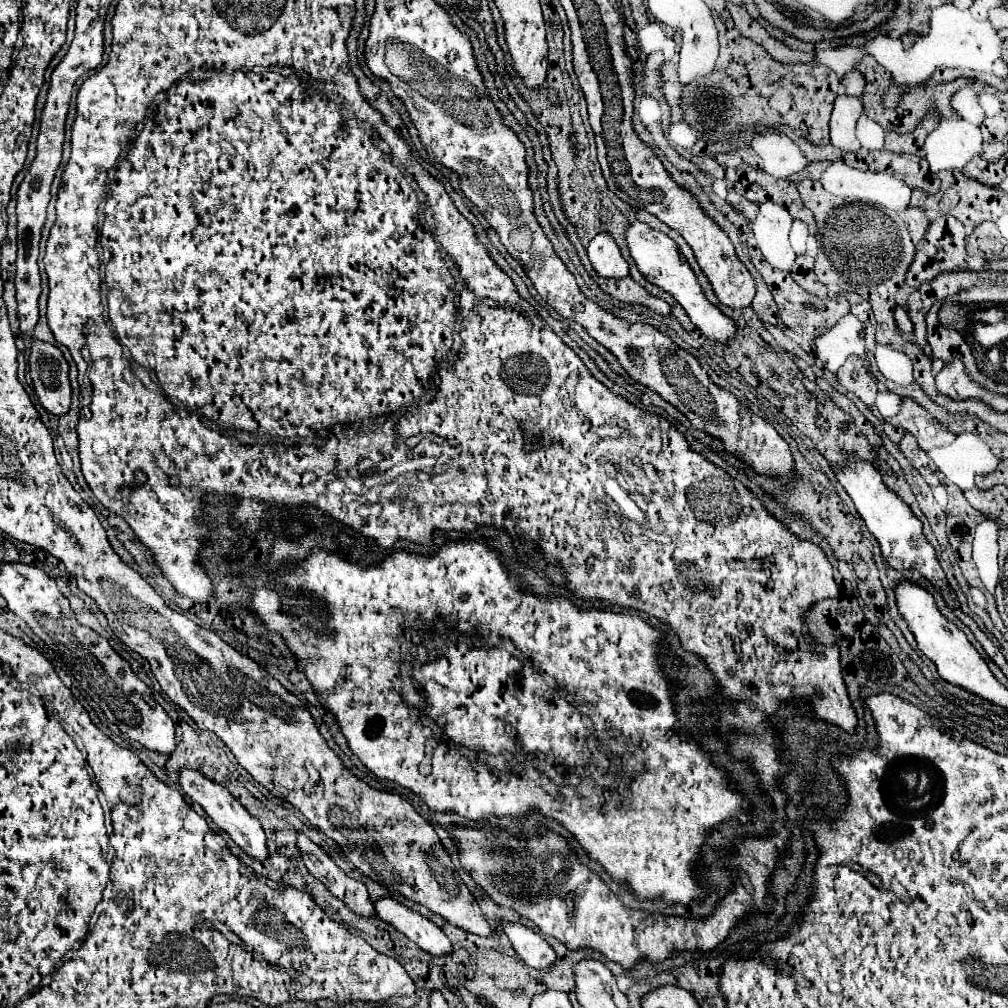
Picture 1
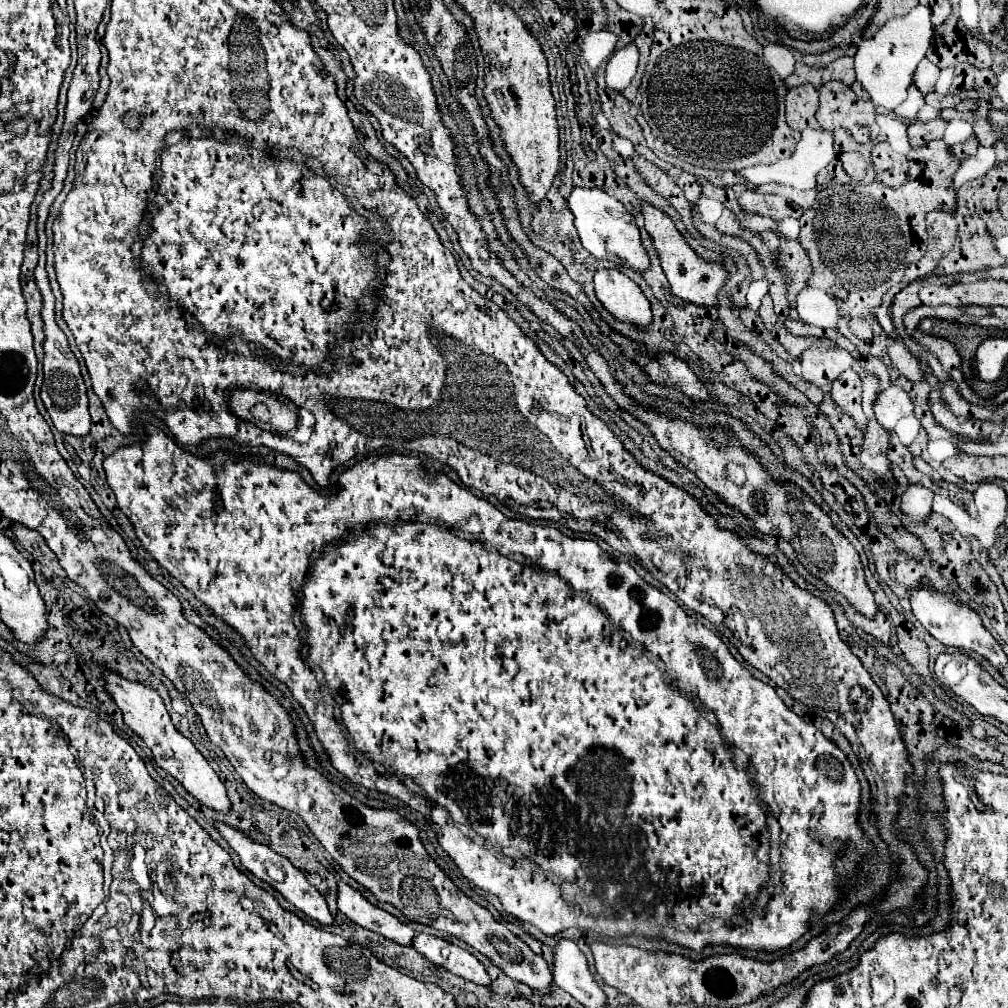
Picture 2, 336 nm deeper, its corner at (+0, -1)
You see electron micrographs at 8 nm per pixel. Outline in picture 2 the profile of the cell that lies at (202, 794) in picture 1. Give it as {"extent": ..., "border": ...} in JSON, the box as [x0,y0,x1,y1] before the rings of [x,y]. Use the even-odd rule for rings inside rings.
{"extent":[215,822,335,924],"border":[[[217,822],[215,826],[217,826],[217,830],[221,832],[221,836],[231,844],[231,848],[239,854],[241,864],[243,864],[251,874],[255,874],[259,880],[267,882],[267,884],[269,884],[271,888],[275,888],[287,902],[291,902],[293,906],[297,906],[299,910],[303,910],[309,918],[317,920],[319,924],[335,924],[335,916],[329,912],[329,906],[327,906],[325,898],[317,892],[315,886],[311,886],[311,884],[307,882],[305,874],[303,874],[301,870],[297,870],[297,868],[291,864],[289,858],[279,856],[279,854],[273,852],[269,846],[263,846],[263,844],[257,844],[257,842],[249,840],[243,832],[239,832],[239,830],[231,828],[231,826],[225,826],[225,824],[221,824],[221,822]]]}

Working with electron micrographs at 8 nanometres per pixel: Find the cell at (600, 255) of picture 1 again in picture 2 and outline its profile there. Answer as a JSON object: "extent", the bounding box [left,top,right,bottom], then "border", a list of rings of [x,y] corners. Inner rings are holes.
{"extent":[595,270,653,328],"border":[[[619,270],[595,272],[595,294],[607,312],[619,322],[647,328],[653,322],[651,304],[641,288]]]}

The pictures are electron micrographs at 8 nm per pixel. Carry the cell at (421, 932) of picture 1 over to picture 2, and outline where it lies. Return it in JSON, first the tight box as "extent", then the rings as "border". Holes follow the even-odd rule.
{"extent":[413,934,491,986],"border":[[[417,934],[413,940],[413,948],[421,952],[427,960],[431,960],[435,966],[441,966],[475,984],[491,986],[491,978],[485,972],[485,966],[471,952],[447,940],[441,940],[429,934]]]}

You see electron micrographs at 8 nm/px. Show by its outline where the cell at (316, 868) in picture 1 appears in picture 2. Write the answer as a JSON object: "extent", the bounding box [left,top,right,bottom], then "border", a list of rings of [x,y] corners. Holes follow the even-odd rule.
{"extent":[337,884,415,946],"border":[[[339,884],[337,890],[337,906],[339,910],[361,928],[367,928],[371,932],[381,934],[383,938],[397,942],[401,946],[411,946],[415,932],[409,924],[403,924],[389,912],[373,906],[367,898],[363,898],[357,890],[353,890],[349,884]]]}

